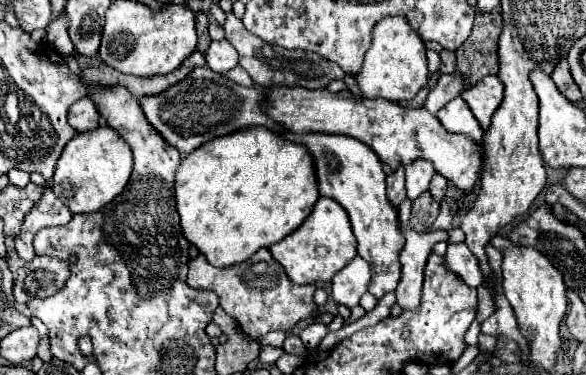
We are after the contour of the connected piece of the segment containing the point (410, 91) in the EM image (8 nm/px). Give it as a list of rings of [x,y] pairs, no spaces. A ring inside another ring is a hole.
[[[387,16],[385,20],[379,20],[373,28],[373,40],[371,48],[365,54],[365,64],[361,72],[357,74],[359,88],[367,98],[387,98],[387,100],[411,100],[423,86],[427,86],[427,58],[425,58],[425,42],[419,40],[419,34],[409,28],[407,20],[401,16]]]

